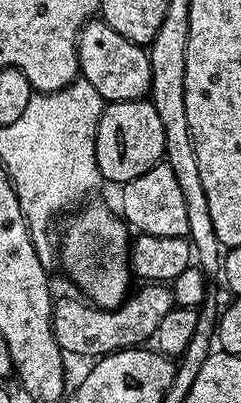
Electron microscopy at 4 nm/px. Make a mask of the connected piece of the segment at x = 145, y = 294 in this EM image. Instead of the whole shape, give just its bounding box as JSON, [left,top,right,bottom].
[51,281,176,357]

